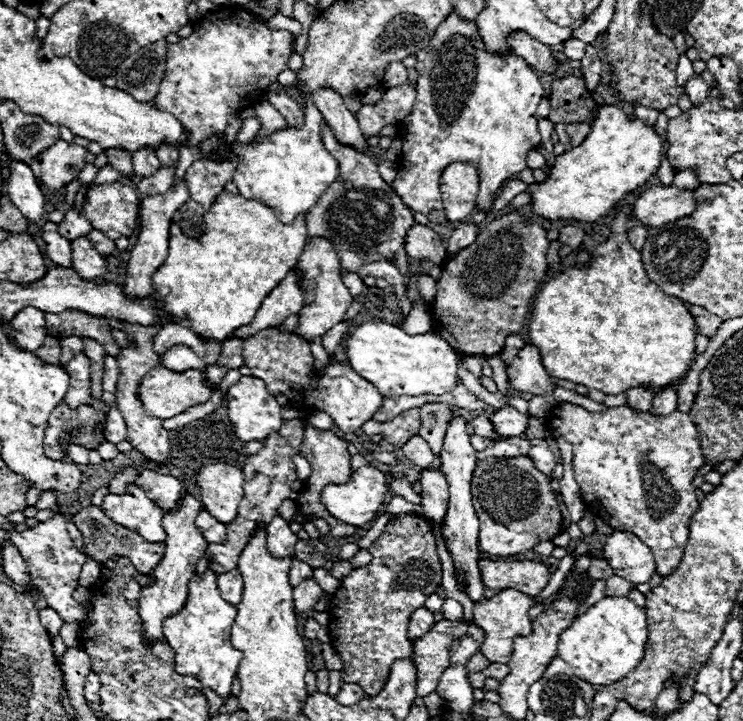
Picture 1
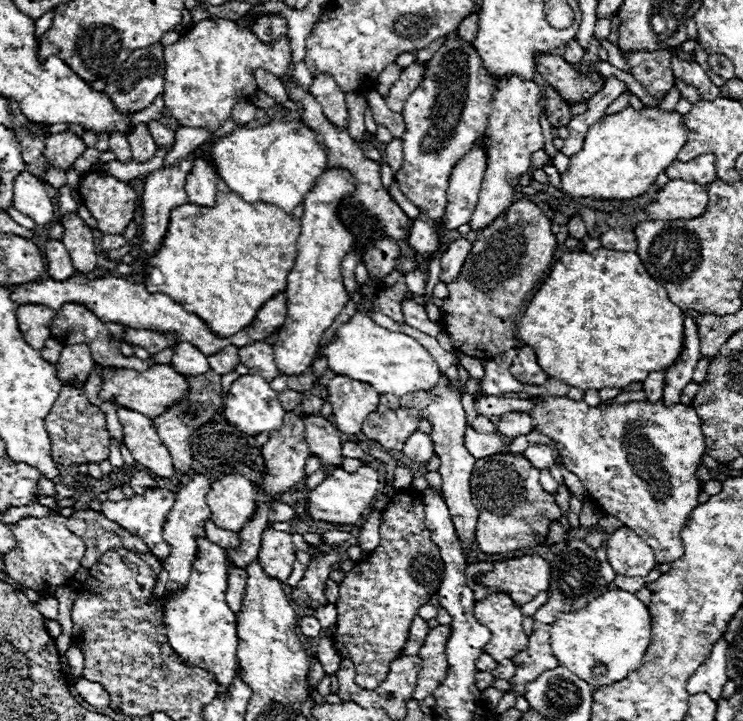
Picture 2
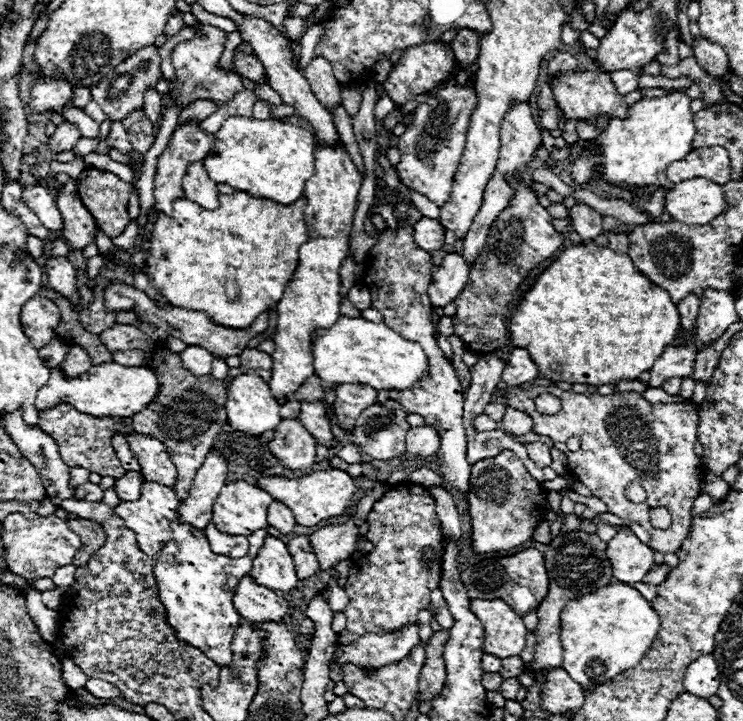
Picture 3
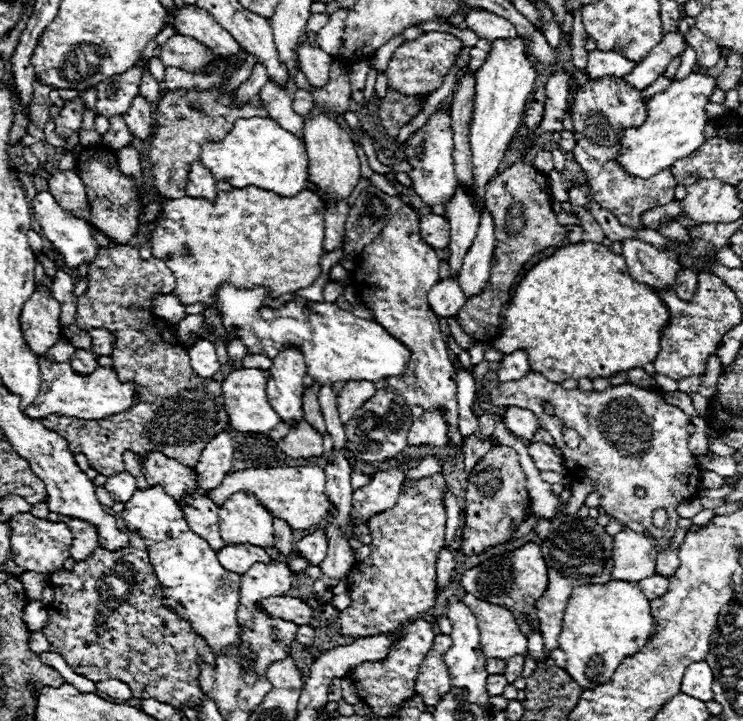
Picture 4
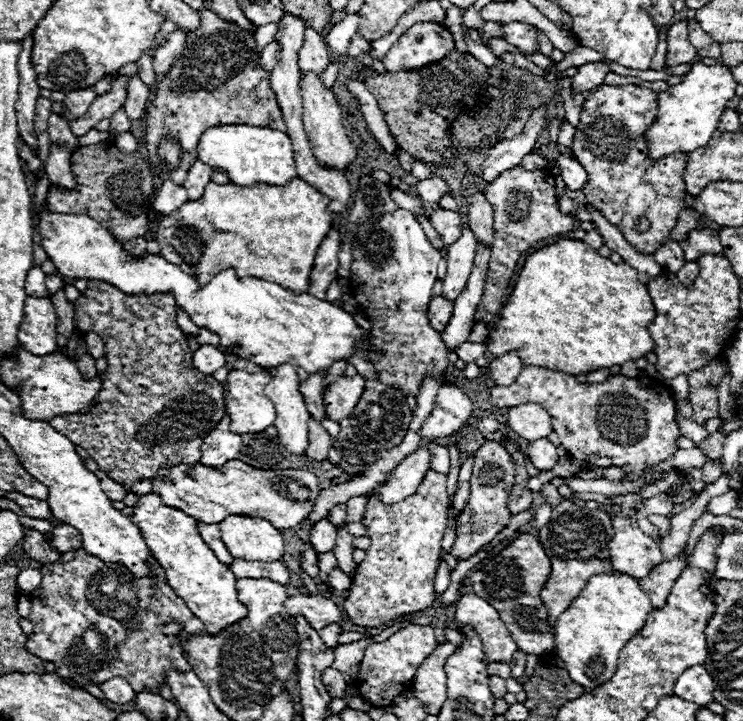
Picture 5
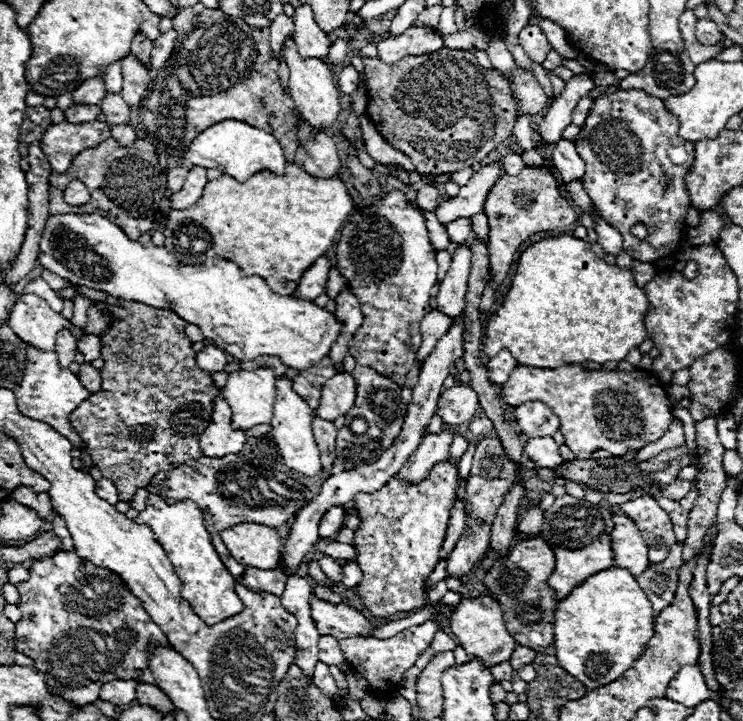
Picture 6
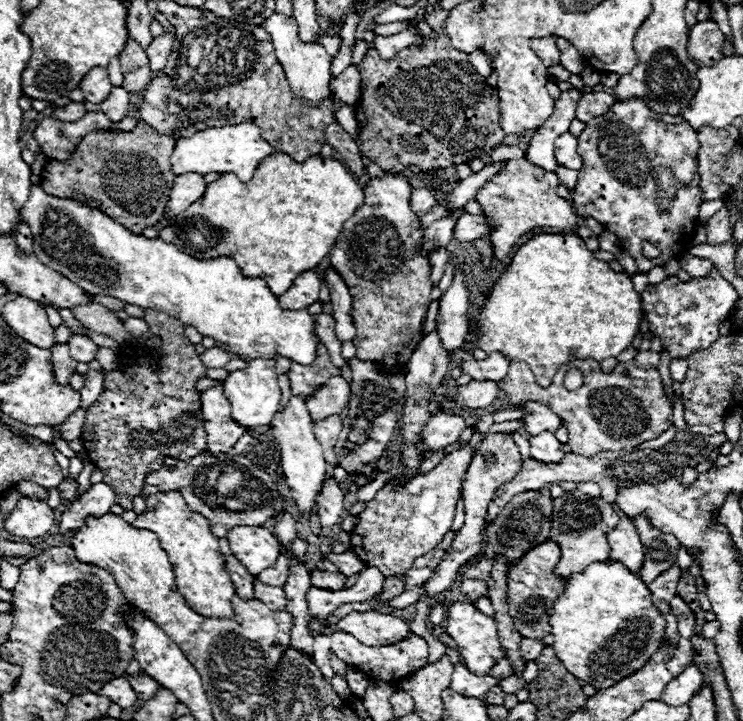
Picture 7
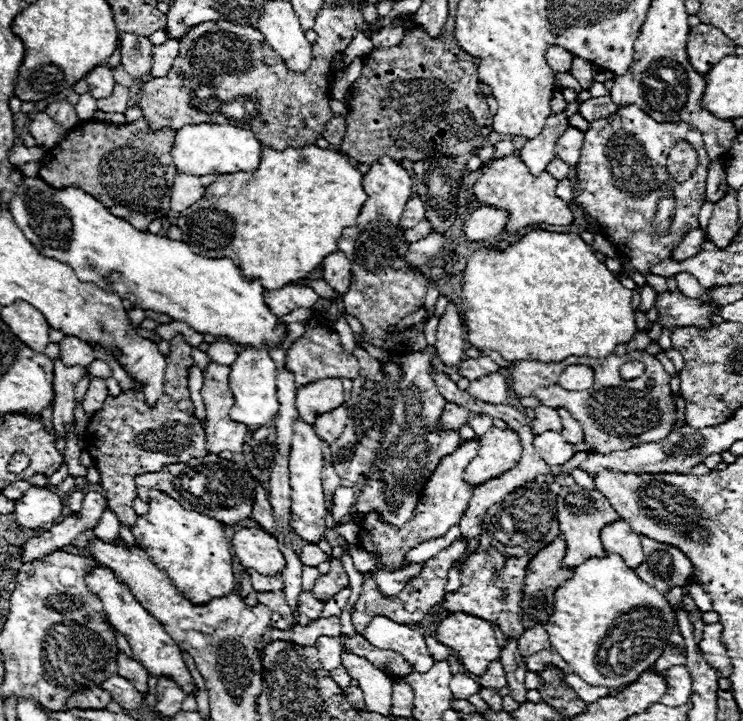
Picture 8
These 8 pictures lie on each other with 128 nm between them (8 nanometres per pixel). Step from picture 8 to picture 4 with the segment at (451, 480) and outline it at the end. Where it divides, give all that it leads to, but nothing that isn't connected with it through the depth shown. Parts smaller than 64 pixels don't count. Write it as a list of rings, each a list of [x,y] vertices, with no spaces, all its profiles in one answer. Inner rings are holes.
[[[434,474],[430,478],[408,480],[402,484],[402,494],[398,502],[376,516],[370,518],[368,530],[372,536],[372,552],[366,560],[358,560],[354,570],[346,576],[350,606],[340,612],[338,626],[344,638],[358,638],[358,636],[372,636],[382,632],[392,632],[400,628],[404,622],[414,620],[422,612],[430,610],[436,600],[436,558],[444,546],[444,530],[446,530],[446,510],[444,510],[444,488],[446,482],[442,474]],[[432,560],[434,560],[434,596],[432,596]]]

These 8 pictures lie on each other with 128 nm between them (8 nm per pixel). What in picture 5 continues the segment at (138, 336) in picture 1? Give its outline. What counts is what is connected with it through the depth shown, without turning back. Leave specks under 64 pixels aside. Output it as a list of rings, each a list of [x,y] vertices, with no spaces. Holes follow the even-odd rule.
[[[240,460],[228,462],[222,468],[210,468],[200,462],[162,468],[152,478],[152,484],[166,506],[186,510],[202,522],[212,524],[222,522],[230,514],[250,514],[270,520],[278,530],[300,526],[310,516],[322,490],[320,480],[310,470],[258,470]]]

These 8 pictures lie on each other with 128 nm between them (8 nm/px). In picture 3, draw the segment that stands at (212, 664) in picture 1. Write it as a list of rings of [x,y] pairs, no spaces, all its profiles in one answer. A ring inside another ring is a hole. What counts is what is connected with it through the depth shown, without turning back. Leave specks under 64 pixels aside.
[[[146,482],[142,486],[142,494],[140,494],[138,500],[122,502],[122,504],[114,506],[114,512],[126,522],[126,528],[130,528],[136,534],[138,548],[142,548],[154,560],[154,572],[156,572],[156,580],[158,580],[160,602],[166,608],[166,620],[170,622],[170,626],[174,626],[176,638],[182,640],[182,642],[190,642],[190,646],[198,646],[210,660],[214,660],[222,668],[222,666],[228,666],[232,662],[230,646],[232,646],[236,628],[242,624],[242,616],[236,612],[236,608],[232,604],[234,590],[236,590],[242,574],[248,574],[252,570],[252,562],[266,536],[268,536],[270,527],[259,529],[248,537],[251,545],[248,556],[226,558],[226,556],[214,554],[210,550],[208,538],[202,530],[198,530],[190,524],[178,522],[176,506],[178,506],[178,498],[176,498],[176,492],[172,488],[156,484],[156,482]]]

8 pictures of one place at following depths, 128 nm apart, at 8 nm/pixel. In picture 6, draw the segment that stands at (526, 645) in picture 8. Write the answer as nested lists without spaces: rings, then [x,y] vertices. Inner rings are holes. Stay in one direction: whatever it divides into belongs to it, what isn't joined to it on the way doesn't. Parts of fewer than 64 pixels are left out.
[[[516,646],[514,648],[514,654],[512,654],[512,658],[510,658],[510,666],[514,668],[514,670],[520,670],[522,666],[526,666],[526,664],[532,664],[532,660],[536,658],[536,654],[534,654],[534,650],[530,650],[530,648],[526,648],[526,646]]]

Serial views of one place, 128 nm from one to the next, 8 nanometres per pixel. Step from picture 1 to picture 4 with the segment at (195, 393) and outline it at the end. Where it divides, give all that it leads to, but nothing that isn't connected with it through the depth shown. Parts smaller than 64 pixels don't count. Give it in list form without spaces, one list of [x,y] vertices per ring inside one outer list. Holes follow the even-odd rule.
[[[40,358],[40,370],[46,384],[40,386],[36,400],[26,408],[26,416],[30,418],[46,418],[46,414],[66,414],[82,420],[98,420],[110,414],[126,412],[134,404],[134,398],[138,394],[134,382],[120,382],[118,374],[112,368],[104,366],[98,366],[92,374],[82,376],[76,374],[66,362],[50,362],[46,358]]]

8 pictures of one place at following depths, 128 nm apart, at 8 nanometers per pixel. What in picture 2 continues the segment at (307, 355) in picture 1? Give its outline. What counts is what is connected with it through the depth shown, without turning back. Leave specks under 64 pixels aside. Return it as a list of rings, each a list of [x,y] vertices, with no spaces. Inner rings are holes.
[[[254,342],[250,346],[244,346],[240,352],[240,364],[244,364],[252,374],[262,374],[266,382],[272,382],[276,376],[282,376],[274,362],[274,346],[268,342]],[[338,374],[328,382],[326,400],[332,404],[332,422],[340,432],[350,436],[360,432],[370,412],[376,412],[380,394],[366,382]]]

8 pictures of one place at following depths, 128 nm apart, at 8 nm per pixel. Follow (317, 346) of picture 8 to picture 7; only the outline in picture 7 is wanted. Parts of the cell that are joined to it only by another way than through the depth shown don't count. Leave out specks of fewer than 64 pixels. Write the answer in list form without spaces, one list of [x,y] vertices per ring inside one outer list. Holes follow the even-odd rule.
[[[324,344],[318,346],[318,356],[316,356],[314,364],[302,366],[302,364],[292,362],[292,368],[288,370],[292,394],[300,396],[304,400],[310,398],[332,376],[340,376],[340,370],[330,362],[330,356],[328,356]]]

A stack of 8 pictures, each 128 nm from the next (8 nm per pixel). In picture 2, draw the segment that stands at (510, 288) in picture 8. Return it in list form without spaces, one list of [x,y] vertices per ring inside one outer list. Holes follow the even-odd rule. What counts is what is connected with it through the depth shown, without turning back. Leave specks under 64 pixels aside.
[[[598,248],[590,254],[588,252],[568,252],[550,268],[550,274],[546,276],[544,284],[530,300],[524,316],[518,322],[518,336],[524,344],[534,348],[538,364],[542,366],[542,370],[546,370],[546,374],[550,378],[556,378],[568,386],[576,386],[582,390],[626,388],[632,382],[644,382],[652,370],[668,370],[670,366],[676,364],[676,360],[682,354],[682,346],[684,346],[684,312],[682,312],[682,308],[674,306],[674,302],[670,302],[664,286],[652,280],[652,276],[646,272],[646,268],[636,252],[618,252],[618,250],[608,250],[608,248]]]

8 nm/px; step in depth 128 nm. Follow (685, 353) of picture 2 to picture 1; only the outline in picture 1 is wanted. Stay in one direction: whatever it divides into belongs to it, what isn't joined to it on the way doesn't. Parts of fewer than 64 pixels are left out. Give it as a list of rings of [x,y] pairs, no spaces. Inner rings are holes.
[[[668,386],[666,390],[662,390],[654,396],[654,404],[650,408],[650,414],[660,414],[664,418],[666,414],[672,414],[676,410],[676,404],[678,404],[676,388]]]

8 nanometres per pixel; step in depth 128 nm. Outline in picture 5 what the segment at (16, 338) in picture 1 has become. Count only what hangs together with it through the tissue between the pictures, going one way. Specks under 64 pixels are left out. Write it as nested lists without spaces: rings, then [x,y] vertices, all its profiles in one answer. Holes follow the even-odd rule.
[[[28,296],[22,326],[18,326],[20,346],[36,356],[56,352],[56,324],[58,316],[50,298]]]

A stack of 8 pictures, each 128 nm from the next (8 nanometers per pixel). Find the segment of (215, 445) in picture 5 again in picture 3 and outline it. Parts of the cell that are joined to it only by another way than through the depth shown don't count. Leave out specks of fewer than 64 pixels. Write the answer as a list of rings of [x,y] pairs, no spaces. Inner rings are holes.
[[[210,452],[204,464],[198,468],[188,500],[182,500],[178,504],[178,516],[182,518],[182,522],[190,522],[192,526],[198,526],[198,530],[206,530],[212,520],[212,502],[224,484],[226,462],[220,454]]]

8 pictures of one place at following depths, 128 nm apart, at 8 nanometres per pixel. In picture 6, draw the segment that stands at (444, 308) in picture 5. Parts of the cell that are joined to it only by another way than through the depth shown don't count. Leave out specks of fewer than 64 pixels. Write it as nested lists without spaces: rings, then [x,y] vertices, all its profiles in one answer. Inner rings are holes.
[[[432,310],[432,312],[426,314],[426,318],[422,318],[420,330],[422,330],[424,340],[422,340],[422,346],[418,350],[418,360],[420,362],[424,362],[426,356],[434,350],[436,342],[448,332],[450,324],[452,324],[452,320],[446,314],[442,314],[440,310]]]

